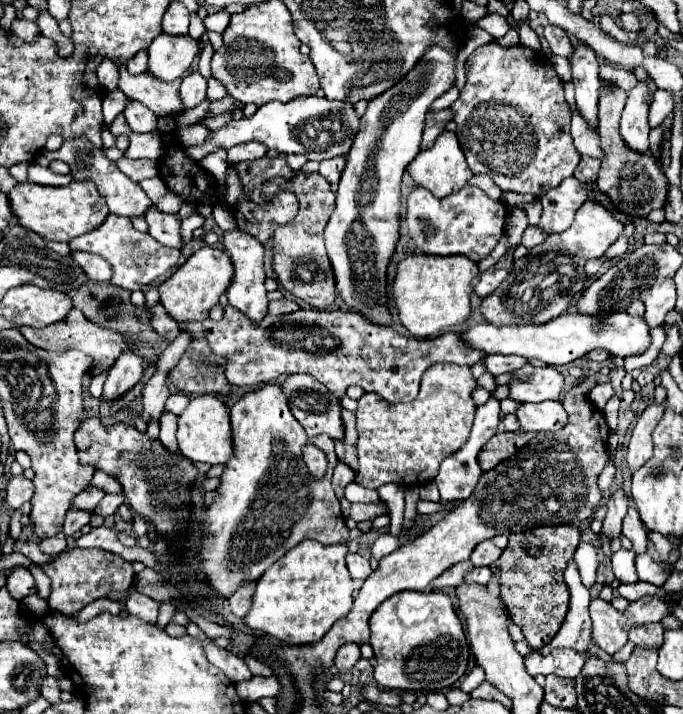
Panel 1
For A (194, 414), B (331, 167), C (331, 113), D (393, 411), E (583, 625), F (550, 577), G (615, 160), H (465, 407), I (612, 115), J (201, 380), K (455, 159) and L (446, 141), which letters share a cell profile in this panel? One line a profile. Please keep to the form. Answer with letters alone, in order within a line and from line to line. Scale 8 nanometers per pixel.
A
B
C
D H
E
F
G I
J
K L

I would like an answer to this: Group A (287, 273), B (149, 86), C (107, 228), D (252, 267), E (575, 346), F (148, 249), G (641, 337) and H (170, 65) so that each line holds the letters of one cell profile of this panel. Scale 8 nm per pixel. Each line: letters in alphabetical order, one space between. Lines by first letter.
A
B
C F
D
E G
H

